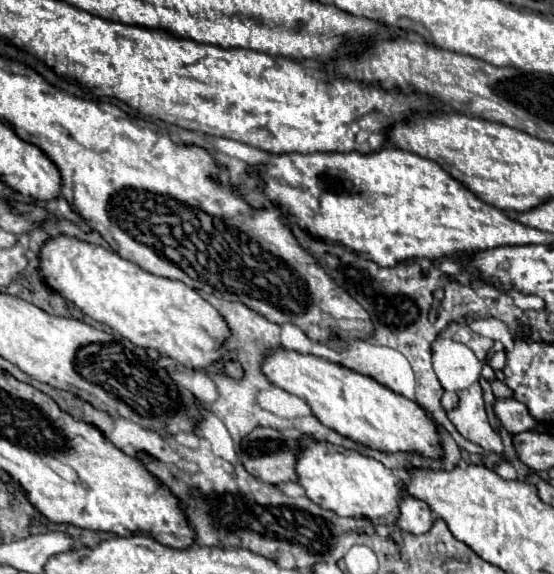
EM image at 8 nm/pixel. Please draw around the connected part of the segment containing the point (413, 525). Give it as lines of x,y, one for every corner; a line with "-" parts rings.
406,496
400,502
400,516
396,522
402,530
412,534
424,534
432,526
432,510
428,506
412,496

